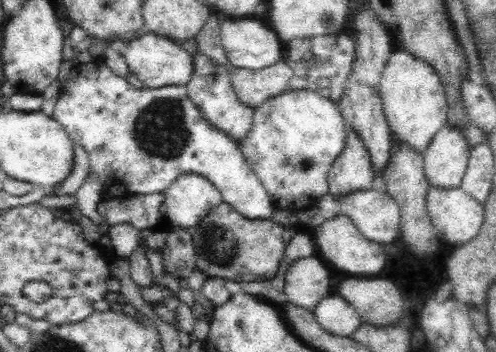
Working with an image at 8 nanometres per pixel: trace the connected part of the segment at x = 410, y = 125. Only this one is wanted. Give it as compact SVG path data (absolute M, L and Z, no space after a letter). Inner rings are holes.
M396 47L382 72L379 88L392 138L397 138L422 153L431 143L435 132L448 123L446 90L440 76L424 60Z

